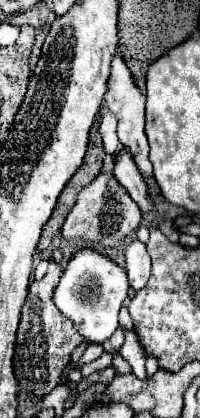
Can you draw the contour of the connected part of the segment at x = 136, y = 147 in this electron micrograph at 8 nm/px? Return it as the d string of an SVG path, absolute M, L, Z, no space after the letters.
M114 56L114 62L112 62L112 74L110 74L110 80L108 80L108 92L104 96L104 104L118 118L118 138L120 138L120 142L132 152L134 162L140 168L140 172L146 178L150 178L152 176L152 164L148 160L148 140L146 140L146 134L144 134L144 94L136 88L134 80L130 76L130 70L126 68L126 64L120 56Z

